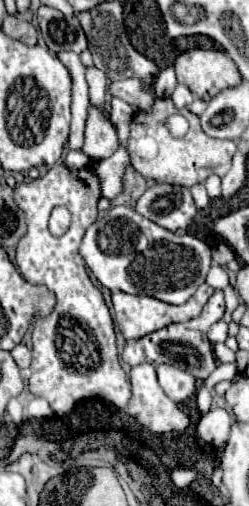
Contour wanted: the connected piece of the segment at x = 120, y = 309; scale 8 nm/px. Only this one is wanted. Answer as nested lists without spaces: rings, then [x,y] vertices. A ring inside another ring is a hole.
[[[201,284],[197,288],[197,292],[185,304],[173,306],[173,304],[165,304],[161,300],[153,300],[151,296],[129,296],[125,292],[113,292],[113,310],[115,310],[115,318],[117,318],[117,324],[119,324],[125,340],[137,340],[137,338],[143,338],[169,324],[189,322],[189,320],[197,318],[211,294],[213,294],[213,288],[209,284]]]

